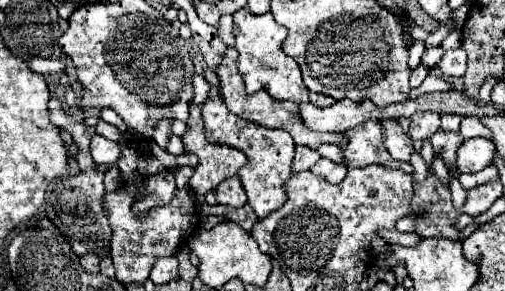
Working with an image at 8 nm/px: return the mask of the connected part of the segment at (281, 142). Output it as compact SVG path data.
M219 87L209 89L209 97L203 103L203 131L205 137L213 143L223 143L235 149L241 149L247 157L247 165L239 169L237 177L241 179L241 185L249 197L249 205L257 213L259 219L267 217L273 209L279 209L285 203L285 191L283 185L291 177L291 161L293 161L293 149L295 143L289 133L281 129L265 129L259 125L249 125L243 117L233 115L227 105L223 103L219 95Z

